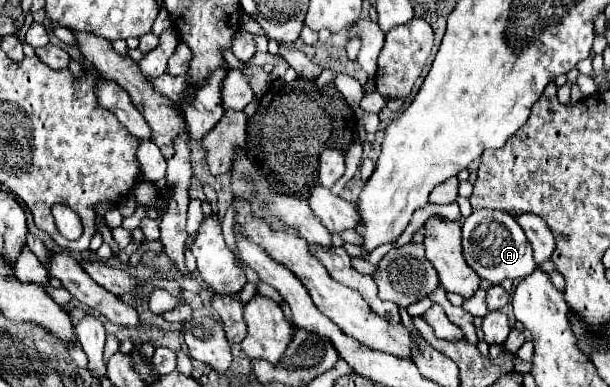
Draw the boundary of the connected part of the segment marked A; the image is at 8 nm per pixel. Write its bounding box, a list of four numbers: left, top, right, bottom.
[462,210,534,284]

